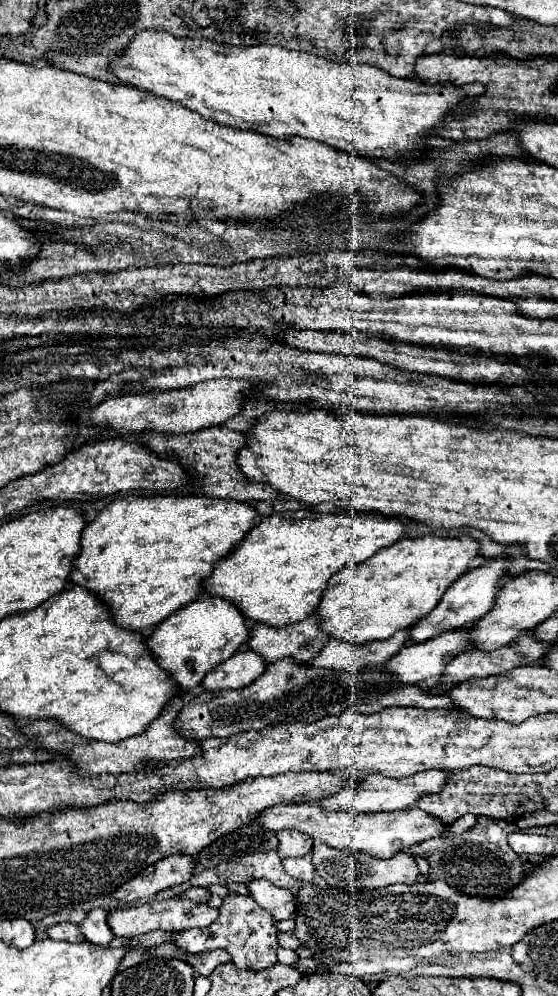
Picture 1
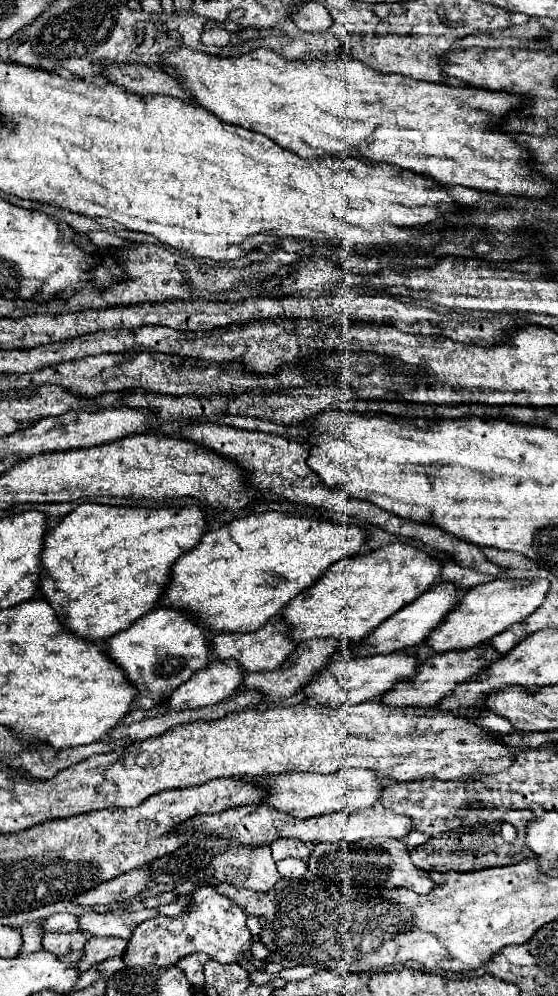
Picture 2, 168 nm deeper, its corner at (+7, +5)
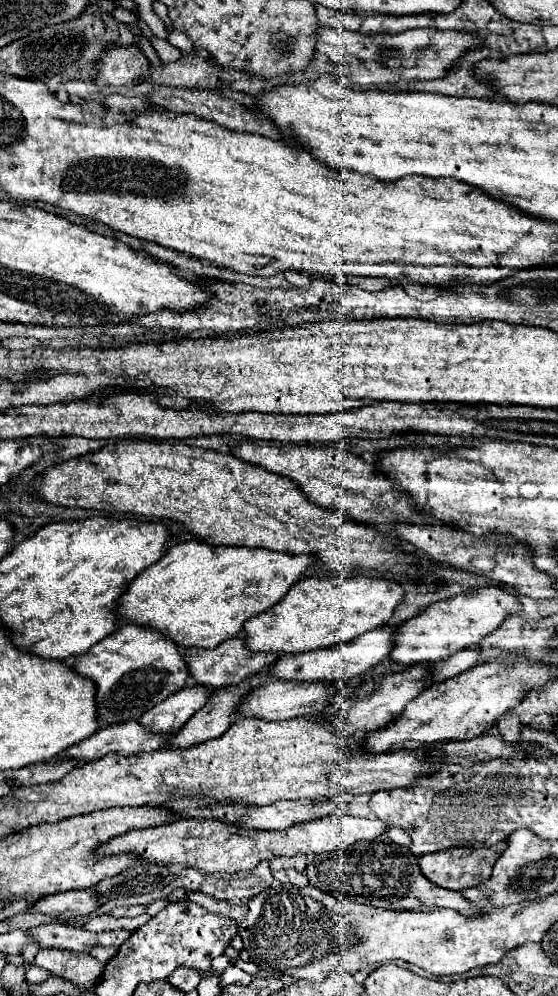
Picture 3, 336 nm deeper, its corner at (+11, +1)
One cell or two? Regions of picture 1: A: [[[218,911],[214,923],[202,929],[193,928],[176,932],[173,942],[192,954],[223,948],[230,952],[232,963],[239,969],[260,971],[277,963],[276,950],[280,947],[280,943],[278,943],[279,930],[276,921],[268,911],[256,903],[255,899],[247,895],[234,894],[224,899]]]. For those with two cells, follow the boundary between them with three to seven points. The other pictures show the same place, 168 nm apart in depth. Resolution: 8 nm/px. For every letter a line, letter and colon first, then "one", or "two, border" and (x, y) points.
A: one

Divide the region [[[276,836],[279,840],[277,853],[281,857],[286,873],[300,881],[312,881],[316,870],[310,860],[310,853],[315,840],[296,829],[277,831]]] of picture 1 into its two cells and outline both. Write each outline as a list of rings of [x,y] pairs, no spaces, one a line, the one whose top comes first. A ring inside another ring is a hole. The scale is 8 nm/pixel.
[[[296,829],[277,831],[276,836],[279,840],[277,853],[281,860],[286,857],[305,857],[311,853],[312,847],[315,845],[315,840]]]
[[[310,854],[305,857],[286,857],[286,859],[282,860],[283,869],[295,879],[312,881],[316,870],[310,857]]]

